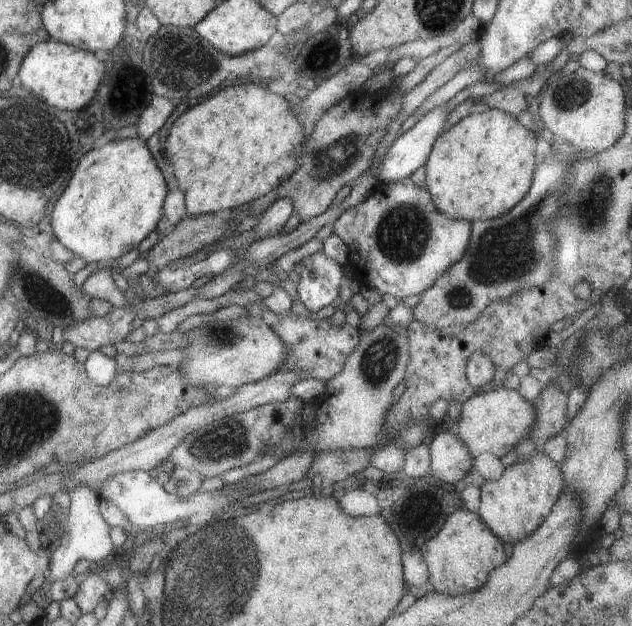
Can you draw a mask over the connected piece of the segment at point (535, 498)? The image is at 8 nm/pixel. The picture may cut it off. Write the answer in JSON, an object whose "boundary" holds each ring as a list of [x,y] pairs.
{"boundary":[[[539,448],[526,460],[506,466],[498,480],[482,483],[479,487],[480,504],[476,513],[502,544],[512,546],[518,540],[530,536],[544,522],[555,500],[560,496],[562,486],[560,467]]]}

